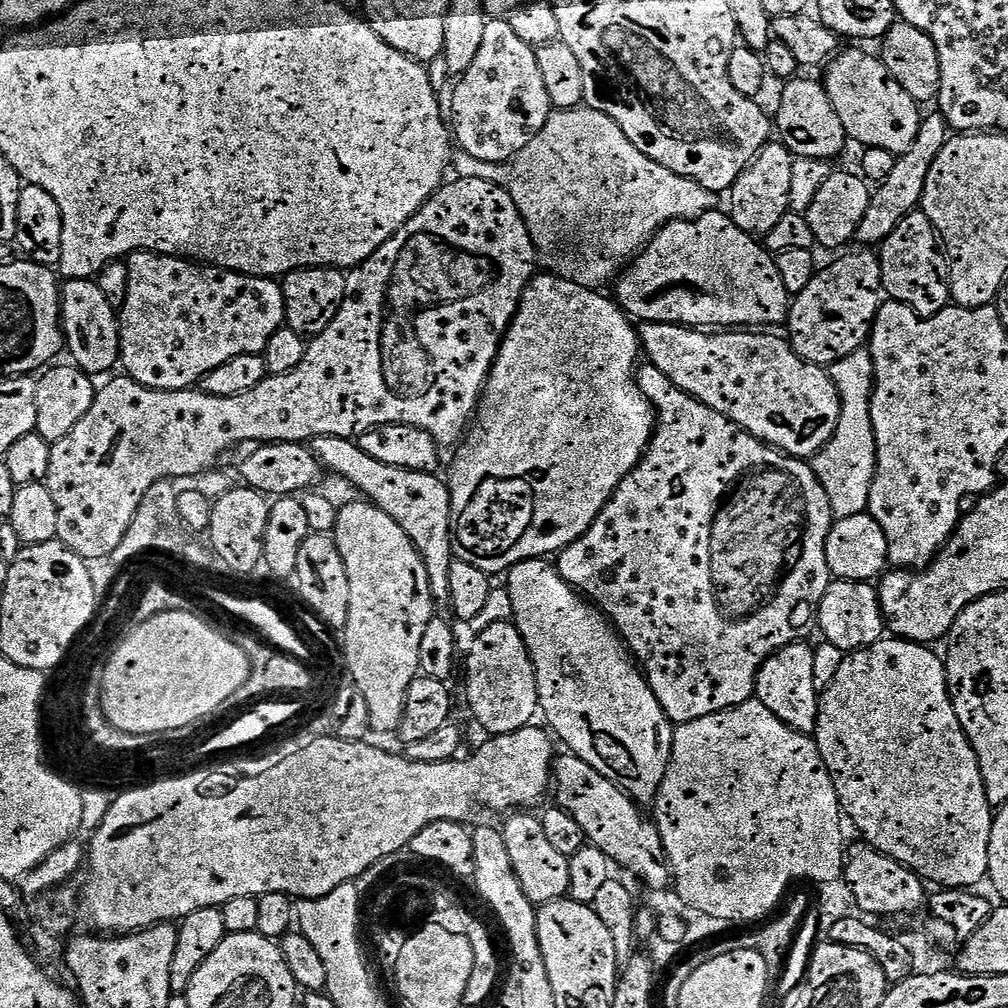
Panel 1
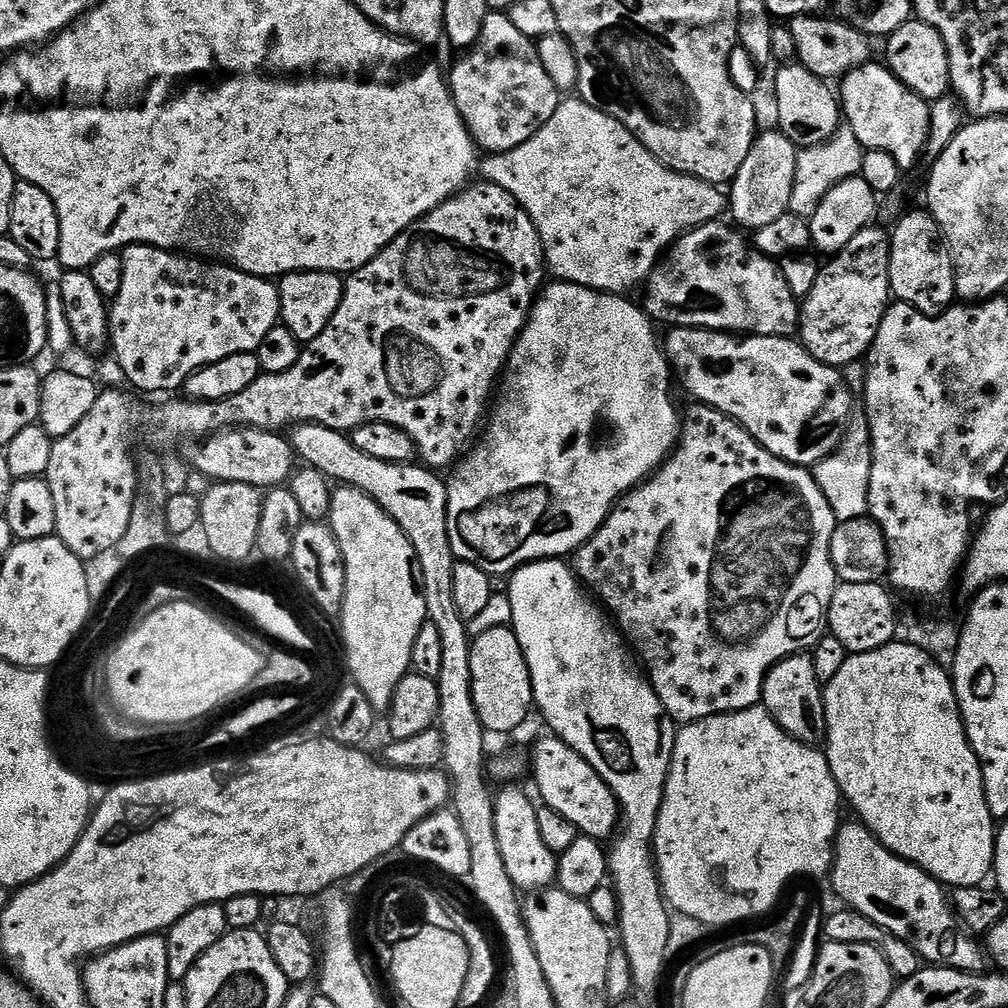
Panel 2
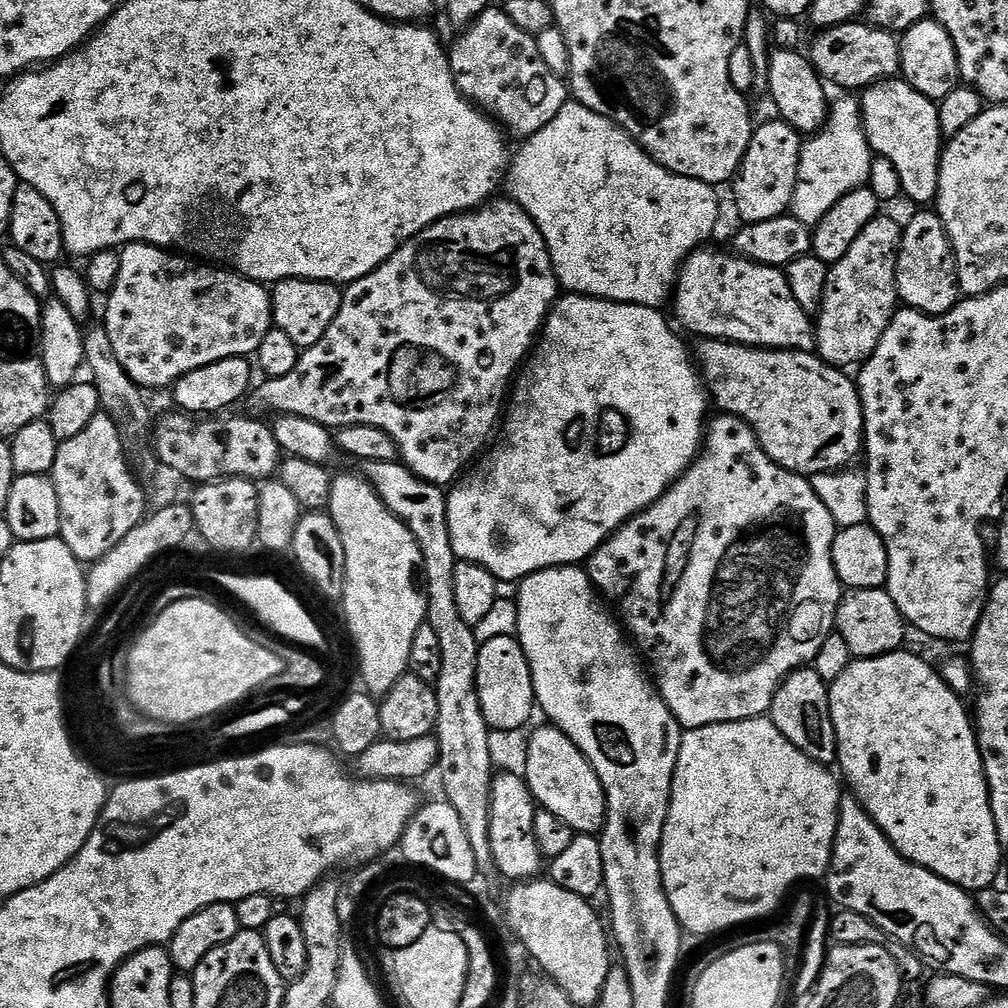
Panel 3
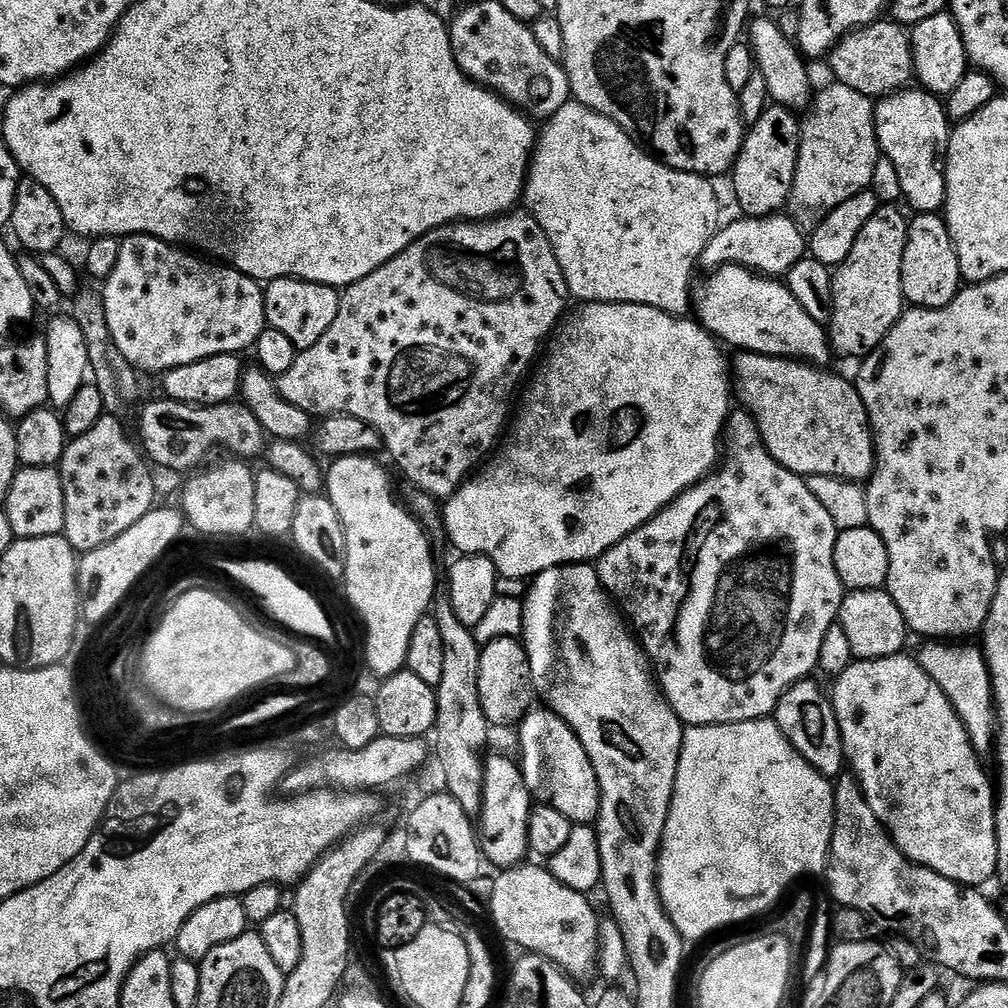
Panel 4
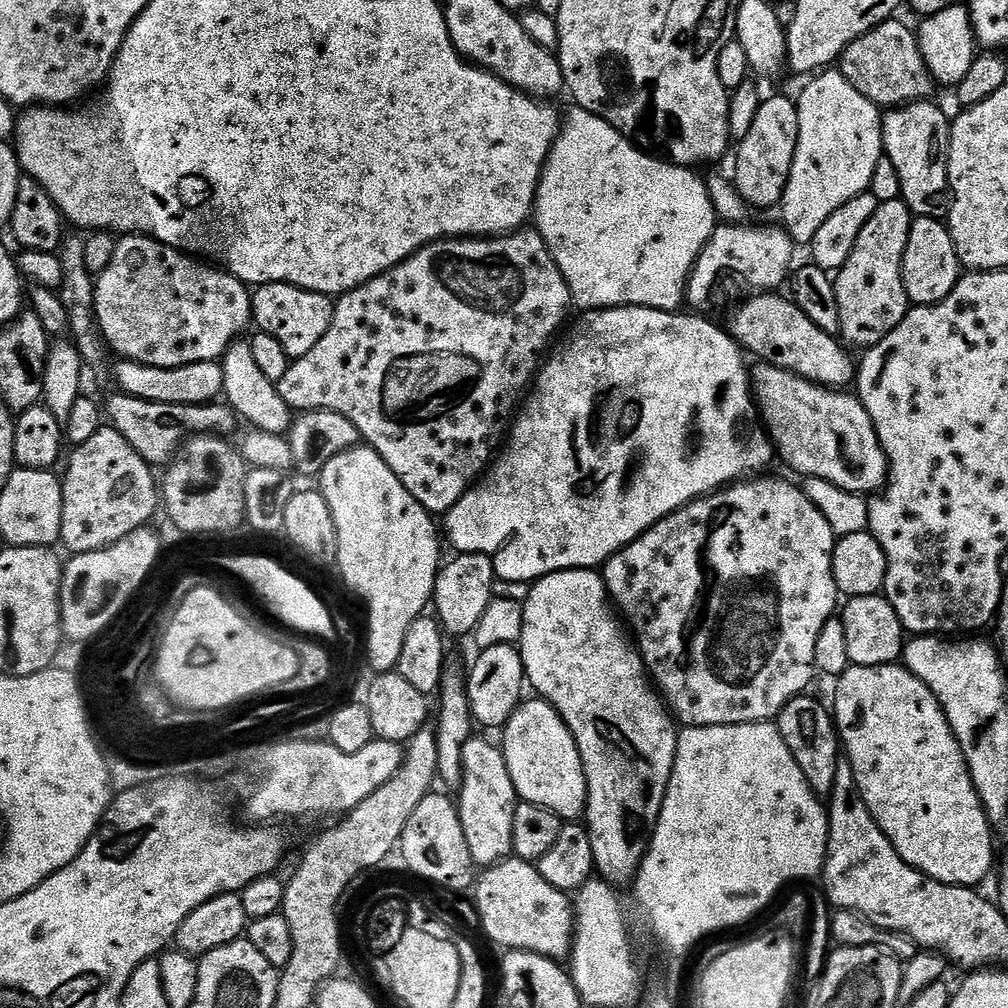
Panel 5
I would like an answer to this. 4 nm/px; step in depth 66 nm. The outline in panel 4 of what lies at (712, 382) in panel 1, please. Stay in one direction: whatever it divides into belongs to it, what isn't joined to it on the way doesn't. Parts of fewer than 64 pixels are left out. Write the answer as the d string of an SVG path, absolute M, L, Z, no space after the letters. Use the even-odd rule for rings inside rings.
M740 352L737 355L737 360L733 359L730 364L730 372L731 375L734 377L734 392L735 395L738 397L739 403L740 400L745 409L751 412L753 416L756 417L756 425L758 426L758 430L760 431L760 436L764 440L764 448L776 459L779 464L784 467L786 470L790 470L795 476L802 476L802 477L809 477L809 476L829 476L830 478L834 478L835 480L842 480L845 482L864 482L871 477L872 473L876 471L876 443L872 441L872 428L868 424L868 411L866 410L866 406L862 402L862 398L860 397L859 392L856 391L855 383L851 379L843 380L840 376L835 376L834 373L828 372L832 370L825 370L823 367L820 366L813 366L810 364L803 363L798 360L783 360L782 358L778 358L777 356L763 356L762 354L758 354L757 352Z

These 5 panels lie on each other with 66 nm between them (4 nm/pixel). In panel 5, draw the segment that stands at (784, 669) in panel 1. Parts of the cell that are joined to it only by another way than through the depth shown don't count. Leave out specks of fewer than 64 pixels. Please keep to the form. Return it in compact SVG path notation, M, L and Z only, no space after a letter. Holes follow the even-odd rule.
M812 694L795 696L780 711L778 727L798 766L802 766L802 774L806 774L810 786L815 788L821 797L831 797L832 788L836 785L838 762L842 755L842 741L829 705L827 708L822 701L815 700Z

